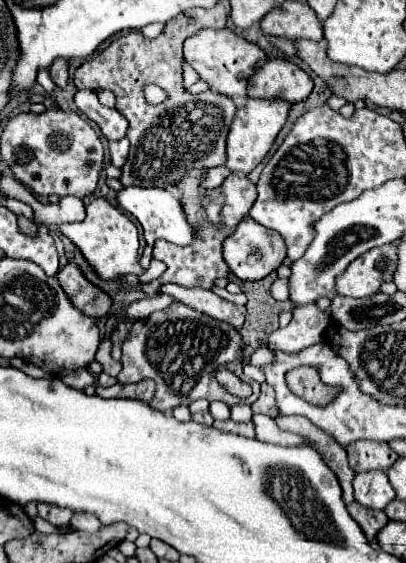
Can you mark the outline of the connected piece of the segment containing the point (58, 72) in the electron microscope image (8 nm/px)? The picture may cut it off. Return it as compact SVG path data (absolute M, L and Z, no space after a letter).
M57 59L57 61L51 65L49 73L51 73L53 83L55 83L59 89L65 89L65 87L67 87L69 75L67 75L67 65L63 65L63 59Z

